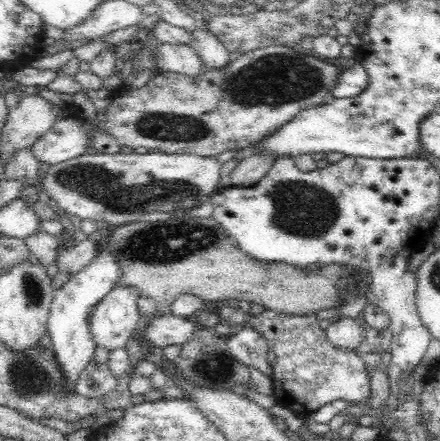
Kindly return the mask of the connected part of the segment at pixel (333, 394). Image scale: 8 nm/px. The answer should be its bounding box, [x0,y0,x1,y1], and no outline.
[248,309,371,416]

